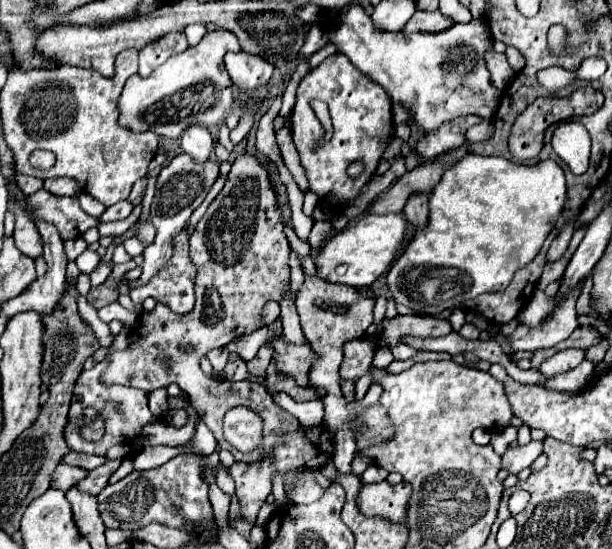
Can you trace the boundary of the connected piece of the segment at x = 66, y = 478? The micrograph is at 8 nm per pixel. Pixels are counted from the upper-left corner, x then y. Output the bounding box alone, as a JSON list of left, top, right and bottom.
[51,464,87,492]

